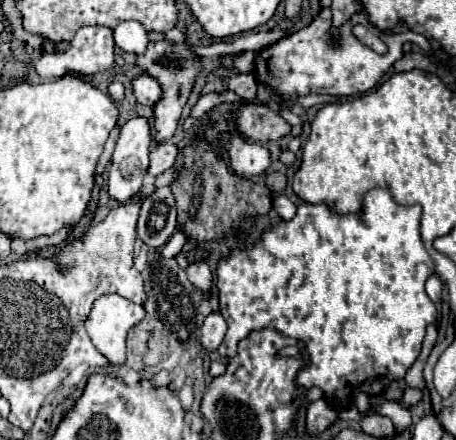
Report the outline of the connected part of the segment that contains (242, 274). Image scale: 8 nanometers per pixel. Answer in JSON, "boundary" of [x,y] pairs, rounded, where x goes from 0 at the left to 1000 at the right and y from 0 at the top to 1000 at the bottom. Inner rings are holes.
{"boundary":[[[814,430],[800,439],[792,475],[783,484],[739,484],[730,470],[713,466],[713,461],[660,461],[651,470],[651,489],[638,502],[607,502],[599,507],[590,520],[581,520],[568,539],[568,548],[555,561],[542,566],[507,566],[507,575],[489,589],[480,589],[476,598],[476,657],[480,657],[480,702],[485,716],[493,720],[502,752],[489,770],[489,780],[480,784],[476,802],[480,816],[502,820],[520,807],[520,784],[524,775],[533,775],[546,757],[555,752],[572,752],[572,748],[603,748],[607,757],[662,775],[669,784],[669,802],[678,807],[678,823],[669,834],[656,839],[647,866],[656,880],[700,880],[717,902],[713,911],[743,930],[765,930],[779,920],[779,902],[783,893],[805,893],[809,902],[827,902],[840,898],[844,884],[862,870],[862,866],[879,866],[888,857],[888,848],[897,843],[897,834],[910,825],[919,798],[923,798],[923,780],[932,766],[932,748],[945,734],[958,734],[958,702],[945,689],[945,680],[932,666],[932,639],[954,625],[954,598],[945,589],[945,580],[936,575],[936,566],[928,561],[923,534],[919,534],[919,498],[923,498],[923,470],[919,466],[871,466],[871,457],[862,457],[857,439],[849,430]]]}

